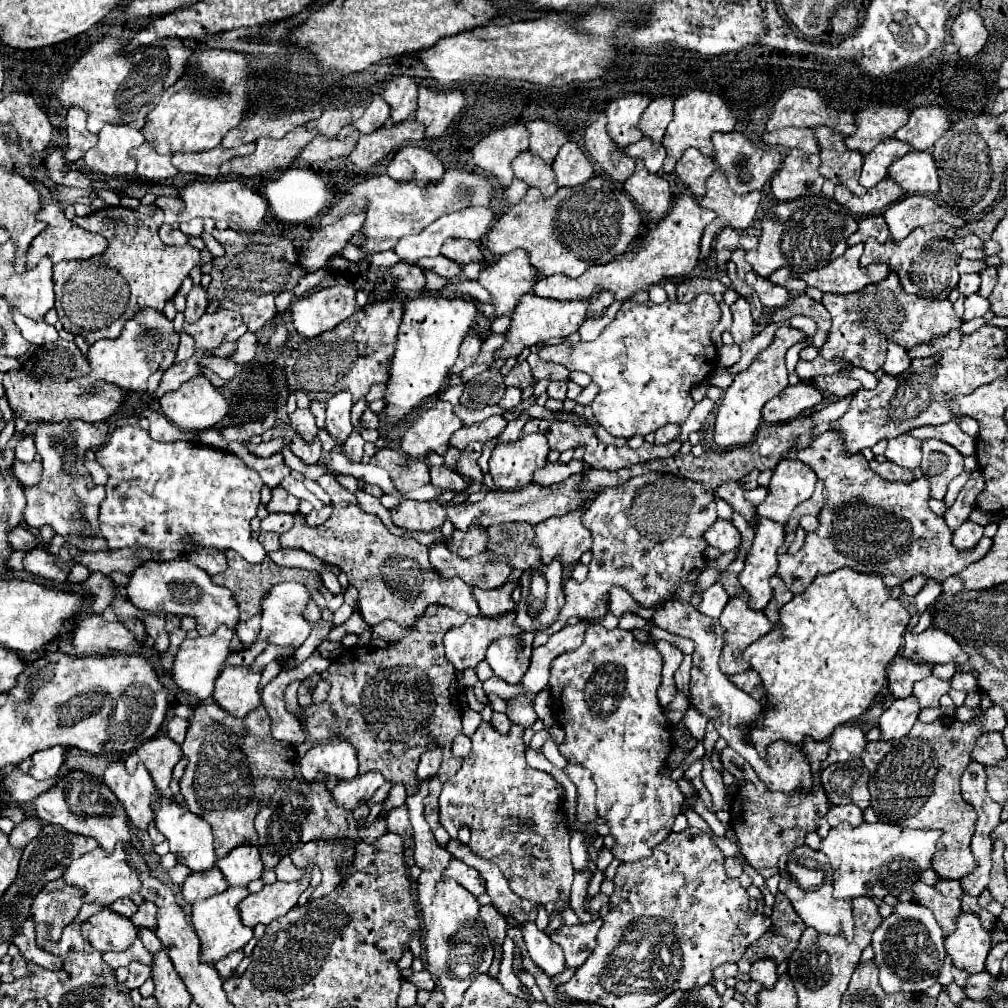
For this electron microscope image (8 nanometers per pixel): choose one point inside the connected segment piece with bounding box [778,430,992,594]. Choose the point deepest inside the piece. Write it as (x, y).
(860, 506)

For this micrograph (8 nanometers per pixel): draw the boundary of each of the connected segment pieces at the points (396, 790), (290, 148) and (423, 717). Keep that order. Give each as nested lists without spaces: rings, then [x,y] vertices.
[[[403,784],[394,785],[388,794],[388,797],[384,800],[383,809],[380,812],[379,816],[385,818],[386,812],[388,812],[388,810],[394,807],[401,806],[402,804],[405,804],[406,799],[407,795],[404,785]]]
[[[298,126],[296,130],[288,132],[284,138],[258,138],[256,152],[248,156],[236,156],[222,164],[220,174],[240,174],[240,176],[256,176],[268,174],[276,178],[276,170],[288,168],[288,164],[304,150],[308,142],[318,136],[318,130],[308,130],[306,126]]]
[[[430,604],[426,608],[426,612],[418,618],[416,628],[406,636],[406,666],[386,666],[386,662],[392,662],[392,652],[380,650],[380,660],[378,662],[364,662],[360,656],[348,652],[338,656],[332,666],[322,672],[322,680],[326,680],[330,684],[330,694],[324,702],[320,704],[310,704],[310,706],[300,706],[296,712],[296,718],[304,722],[308,734],[316,740],[316,742],[324,742],[334,734],[342,734],[344,738],[348,738],[354,748],[358,750],[358,760],[360,760],[360,774],[364,774],[364,770],[378,770],[384,774],[386,780],[390,782],[404,782],[408,796],[414,794],[414,790],[418,790],[418,780],[416,780],[416,766],[420,760],[420,754],[424,752],[424,746],[432,740],[436,740],[442,748],[444,748],[444,762],[440,766],[440,772],[430,778],[430,794],[426,798],[426,820],[434,832],[434,836],[438,838],[440,846],[446,846],[450,842],[450,836],[446,834],[446,830],[440,826],[440,806],[438,806],[438,796],[442,786],[460,770],[462,760],[454,758],[450,748],[452,748],[452,740],[462,734],[462,704],[460,704],[460,694],[458,694],[458,684],[456,684],[456,668],[446,660],[444,656],[444,644],[442,638],[444,634],[452,628],[462,624],[468,618],[468,614],[452,610],[448,606],[440,606],[440,604]]]

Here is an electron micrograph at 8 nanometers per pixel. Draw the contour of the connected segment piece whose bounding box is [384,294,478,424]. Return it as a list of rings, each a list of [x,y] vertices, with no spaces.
[[[420,296],[404,306],[404,318],[398,332],[396,354],[390,366],[390,380],[386,390],[386,410],[384,420],[396,424],[404,420],[412,408],[416,408],[426,396],[436,394],[442,390],[446,376],[450,374],[460,344],[464,342],[468,330],[476,324],[478,306],[474,300],[454,296]]]

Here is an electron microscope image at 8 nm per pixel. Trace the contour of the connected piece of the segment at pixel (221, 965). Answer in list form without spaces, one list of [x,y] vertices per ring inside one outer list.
[[[236,950],[232,954],[228,954],[226,958],[222,958],[218,964],[214,964],[214,968],[218,970],[218,974],[226,980],[230,978],[230,974],[236,970],[236,964],[240,964],[244,960],[244,950]]]

